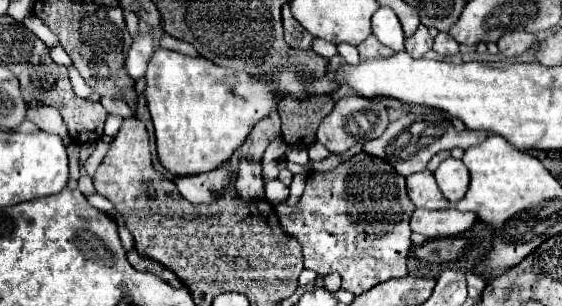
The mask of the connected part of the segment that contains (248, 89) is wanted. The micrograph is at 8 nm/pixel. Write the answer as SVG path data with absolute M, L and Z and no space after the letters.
M157 48L147 64L145 80L147 80L145 100L155 128L157 156L173 176L187 176L187 174L201 174L201 172L215 170L223 162L227 162L231 154L245 142L255 122L267 118L273 110L277 110L279 102L285 96L293 96L297 100L301 100L303 96L309 96L309 86L317 78L309 70L297 68L297 66L275 66L267 74L253 76L243 70L219 66L201 56L193 58L175 50Z

